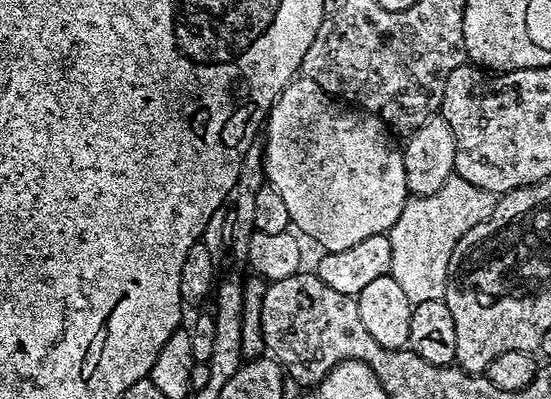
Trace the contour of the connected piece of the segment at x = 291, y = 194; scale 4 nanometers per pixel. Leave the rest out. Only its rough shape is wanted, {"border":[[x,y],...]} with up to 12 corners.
{"border":[[293,78],[264,174],[324,252],[387,234],[410,198],[373,112]]}

